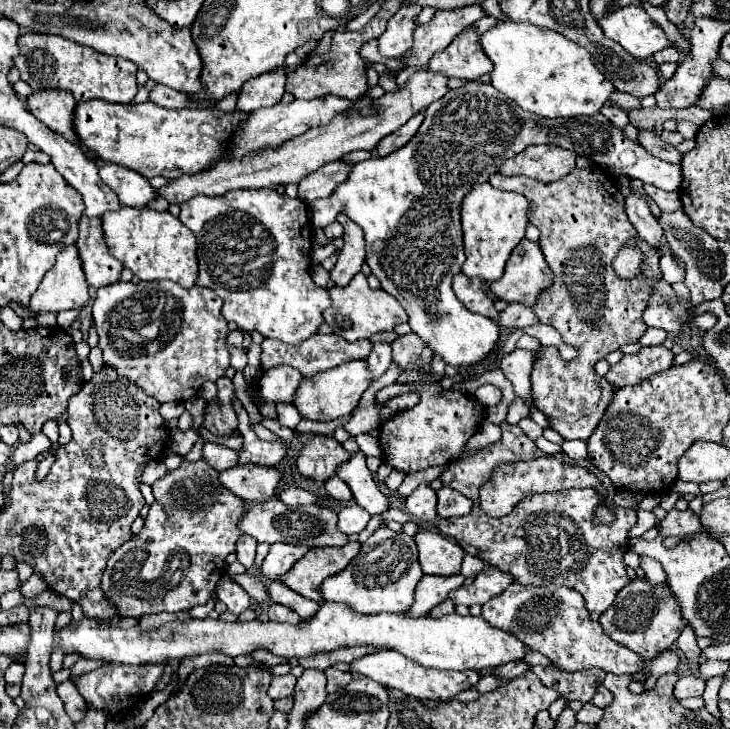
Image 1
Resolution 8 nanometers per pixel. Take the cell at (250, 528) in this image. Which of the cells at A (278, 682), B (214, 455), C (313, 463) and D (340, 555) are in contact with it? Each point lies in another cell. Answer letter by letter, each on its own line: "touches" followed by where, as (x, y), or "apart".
A: apart
B: apart
C: apart
D: touches (329, 546)

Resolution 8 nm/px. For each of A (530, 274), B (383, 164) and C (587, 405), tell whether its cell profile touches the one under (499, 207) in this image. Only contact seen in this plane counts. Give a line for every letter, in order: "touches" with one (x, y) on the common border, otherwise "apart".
A: touches (505, 262)
B: touches (460, 221)
C: touches (517, 193)

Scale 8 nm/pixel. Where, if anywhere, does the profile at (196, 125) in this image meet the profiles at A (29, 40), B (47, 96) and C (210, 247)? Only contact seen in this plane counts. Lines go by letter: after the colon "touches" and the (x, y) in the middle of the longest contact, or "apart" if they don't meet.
A: touches (105, 101)
B: touches (79, 138)
C: apart

